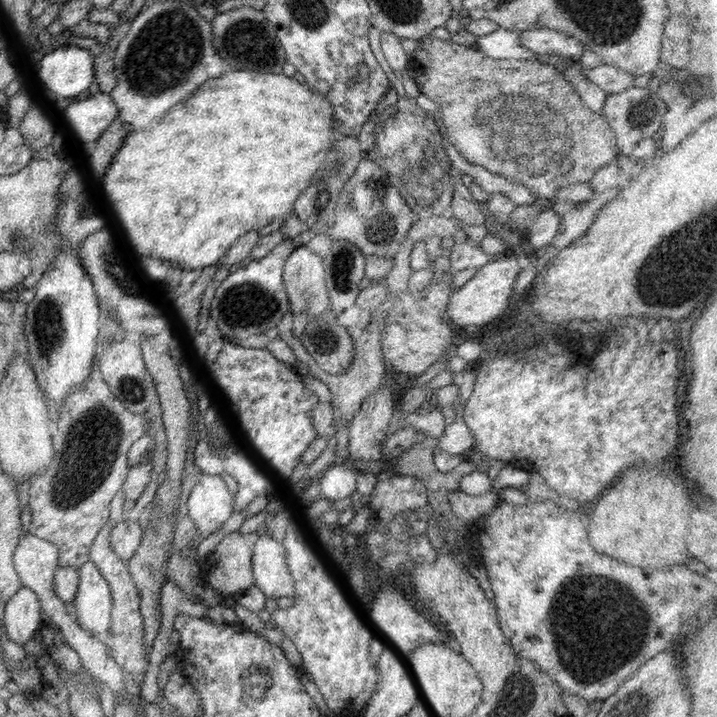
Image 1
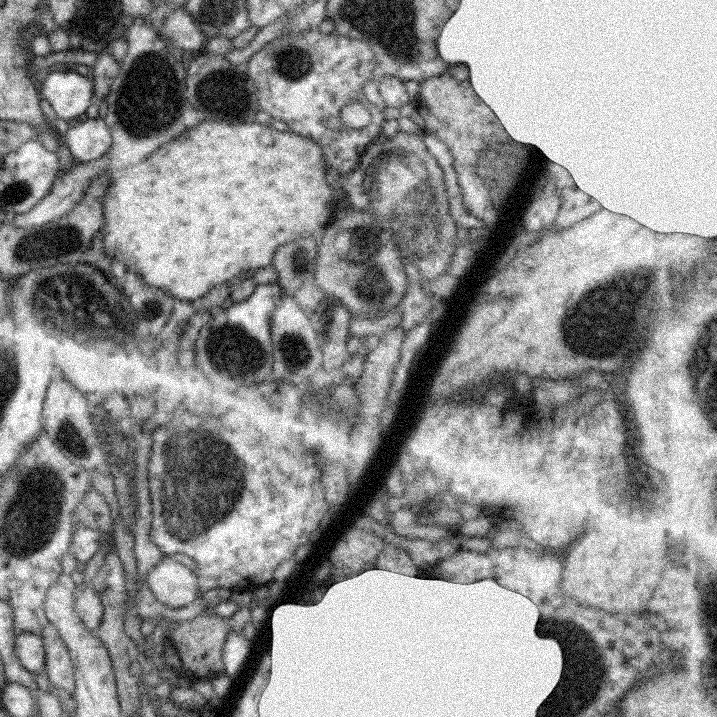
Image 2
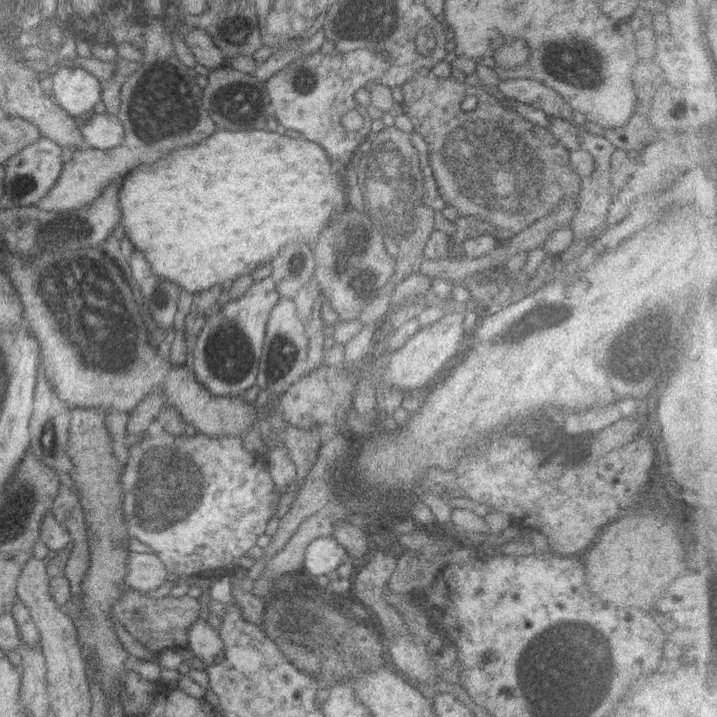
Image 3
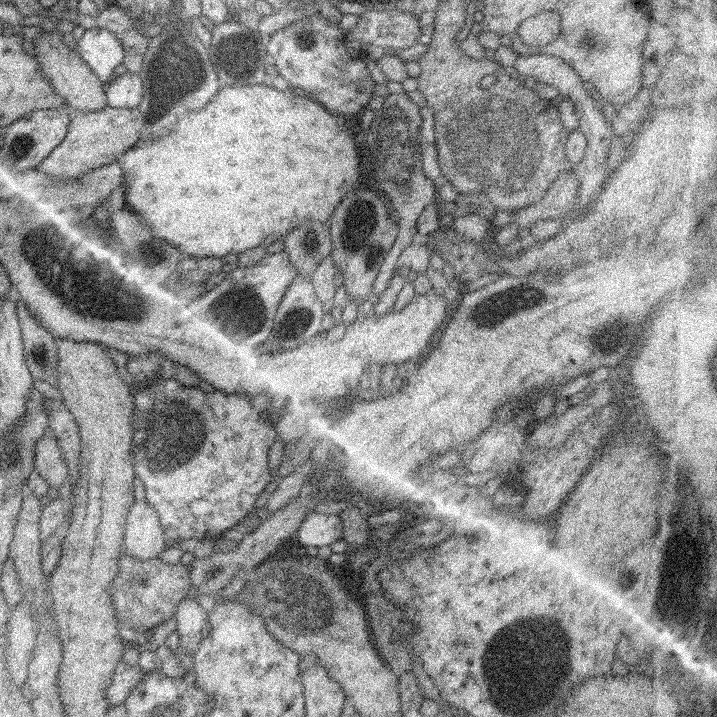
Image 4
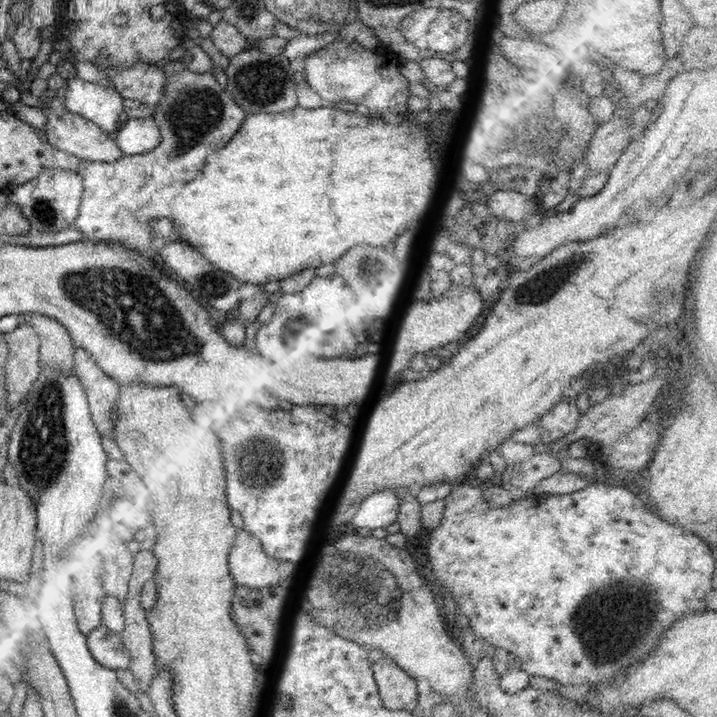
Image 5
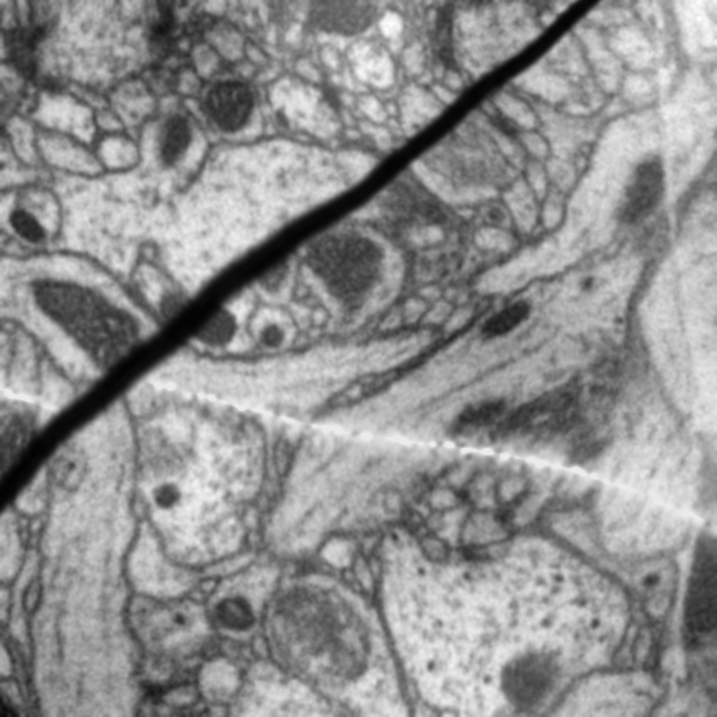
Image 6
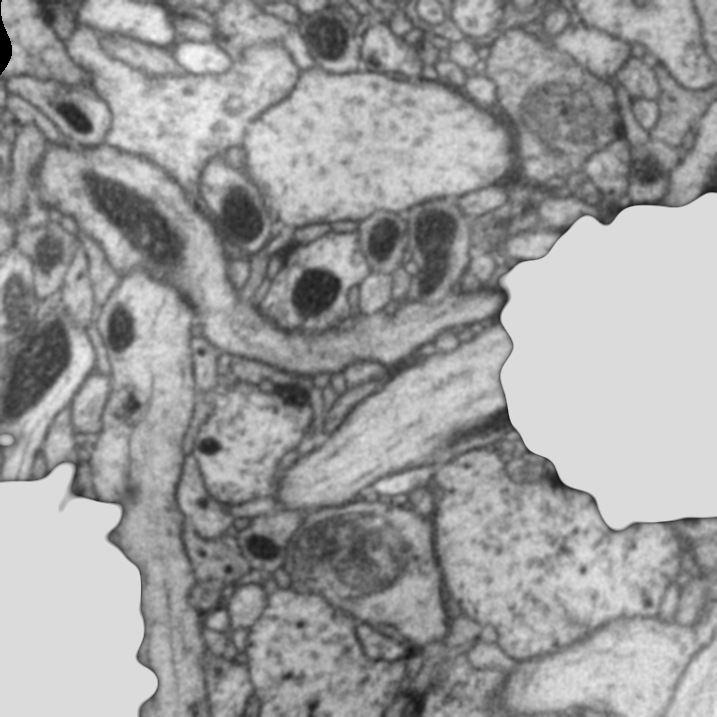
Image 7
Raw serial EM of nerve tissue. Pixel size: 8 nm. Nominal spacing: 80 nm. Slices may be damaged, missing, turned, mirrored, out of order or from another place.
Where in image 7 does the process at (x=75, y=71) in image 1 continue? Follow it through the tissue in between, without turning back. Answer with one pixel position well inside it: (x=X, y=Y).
(x=115, y=14)

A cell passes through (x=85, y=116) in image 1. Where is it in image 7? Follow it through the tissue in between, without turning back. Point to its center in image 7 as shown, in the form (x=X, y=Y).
(x=203, y=58)

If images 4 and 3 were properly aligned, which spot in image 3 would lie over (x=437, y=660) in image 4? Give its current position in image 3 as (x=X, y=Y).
(x=470, y=680)

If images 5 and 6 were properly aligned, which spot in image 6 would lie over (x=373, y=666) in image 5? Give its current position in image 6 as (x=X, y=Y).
(x=341, y=716)

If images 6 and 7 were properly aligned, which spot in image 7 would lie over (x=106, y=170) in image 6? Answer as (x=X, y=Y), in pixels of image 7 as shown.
(x=178, y=70)

